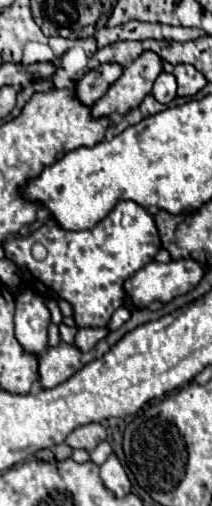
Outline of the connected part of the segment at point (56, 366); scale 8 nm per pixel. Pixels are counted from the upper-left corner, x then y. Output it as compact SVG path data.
M59 344L55 348L47 348L39 358L39 374L43 388L53 388L65 380L69 380L79 368L83 368L81 352L75 344Z

